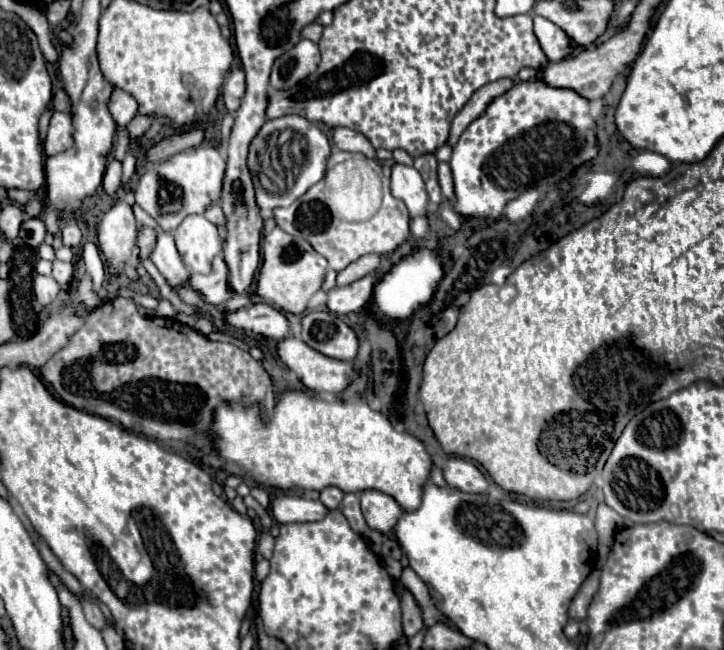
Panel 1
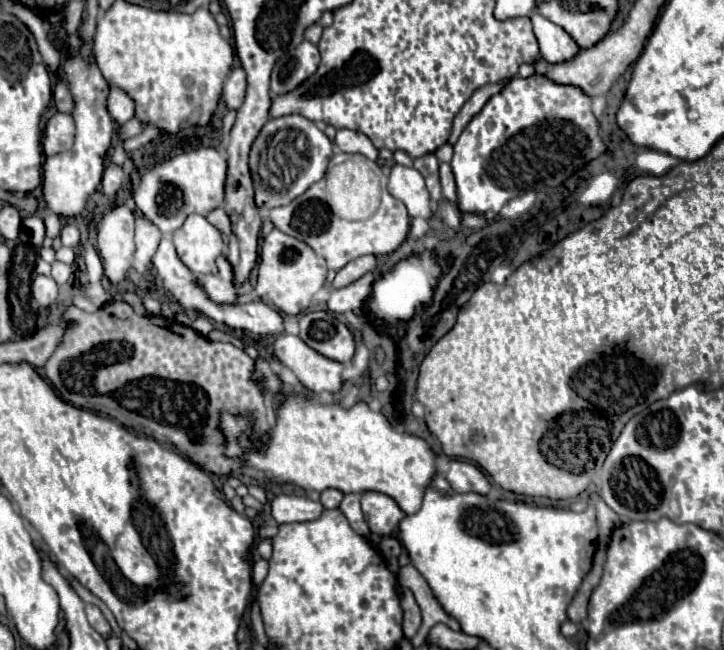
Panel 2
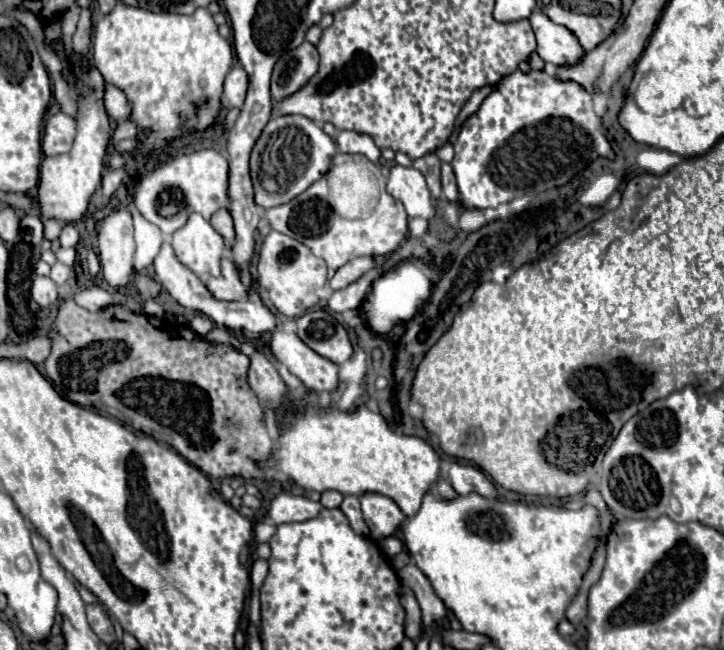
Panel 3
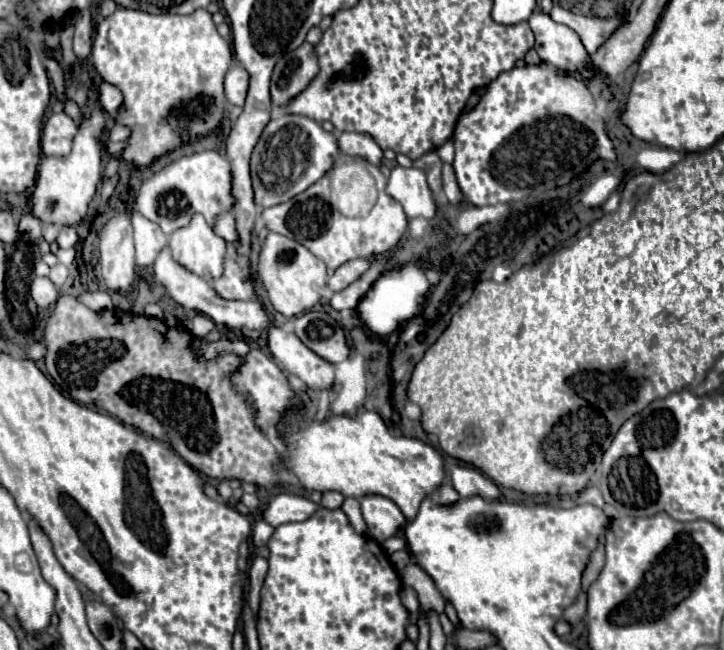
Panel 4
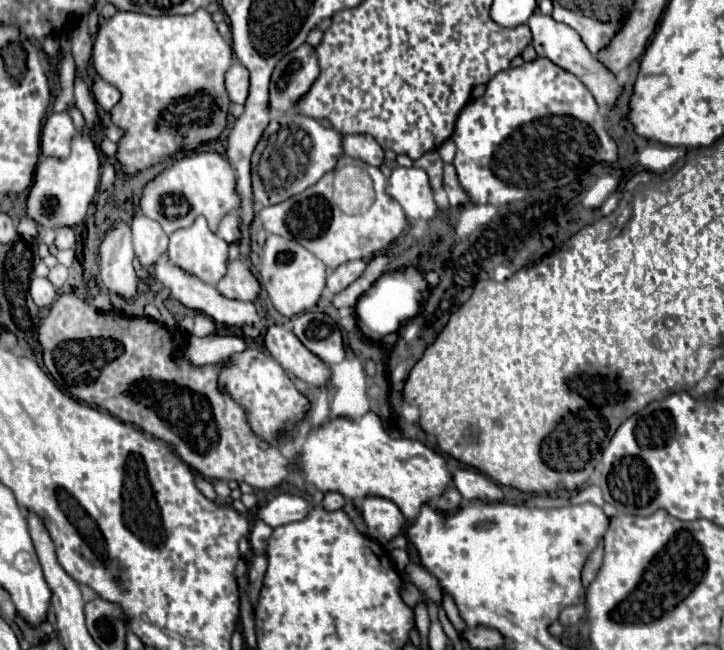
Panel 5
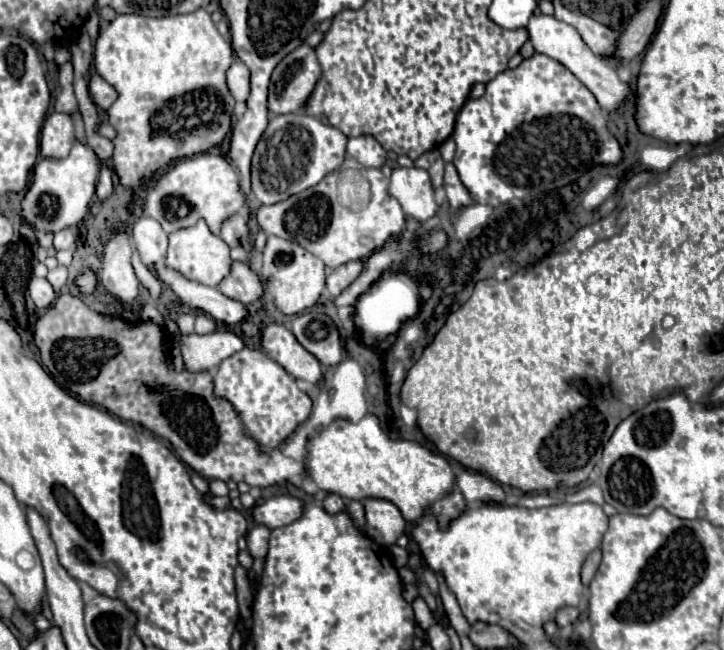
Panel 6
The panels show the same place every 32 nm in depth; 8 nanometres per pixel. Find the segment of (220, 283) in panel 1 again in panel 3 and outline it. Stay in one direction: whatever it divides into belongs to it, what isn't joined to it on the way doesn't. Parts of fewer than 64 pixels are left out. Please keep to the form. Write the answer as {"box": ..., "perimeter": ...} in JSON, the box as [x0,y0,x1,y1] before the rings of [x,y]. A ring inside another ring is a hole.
{"box":[206,256,250,300],"perimeter":[[[230,256],[222,258],[222,274],[206,280],[206,286],[218,300],[246,300],[250,294],[242,282],[242,272]]]}

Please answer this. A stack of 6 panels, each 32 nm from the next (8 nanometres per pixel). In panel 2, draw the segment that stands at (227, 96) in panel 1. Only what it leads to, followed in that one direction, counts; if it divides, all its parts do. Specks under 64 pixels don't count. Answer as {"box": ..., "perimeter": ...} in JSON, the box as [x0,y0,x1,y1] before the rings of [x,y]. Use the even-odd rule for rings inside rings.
{"box":[224,66,246,110],"perimeter":[[[238,66],[238,68],[232,68],[226,82],[224,82],[224,102],[230,110],[238,110],[244,102],[244,96],[246,96],[246,72]]]}

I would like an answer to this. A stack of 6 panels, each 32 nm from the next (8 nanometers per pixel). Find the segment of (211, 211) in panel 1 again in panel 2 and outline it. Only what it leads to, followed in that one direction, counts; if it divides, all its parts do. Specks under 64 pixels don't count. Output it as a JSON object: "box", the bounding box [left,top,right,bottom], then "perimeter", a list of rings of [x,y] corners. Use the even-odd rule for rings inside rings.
{"box":[208,208,230,236],"perimeter":[[[216,208],[214,212],[210,212],[208,222],[212,226],[216,226],[224,236],[230,236],[230,218],[228,218],[228,214],[222,208]]]}

